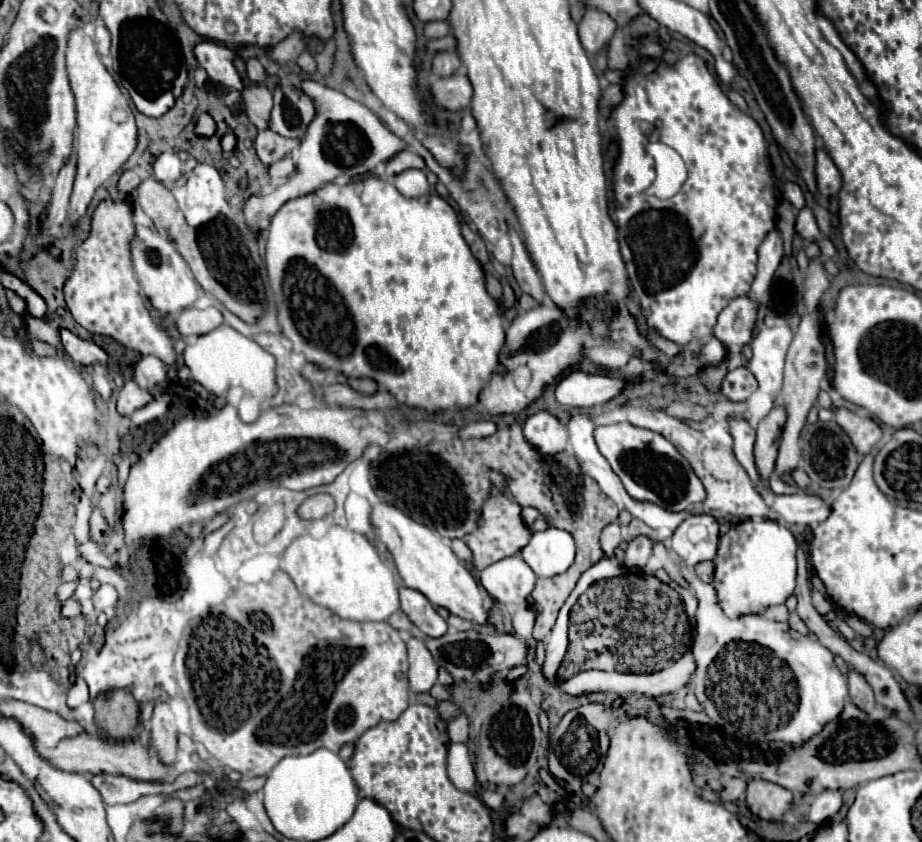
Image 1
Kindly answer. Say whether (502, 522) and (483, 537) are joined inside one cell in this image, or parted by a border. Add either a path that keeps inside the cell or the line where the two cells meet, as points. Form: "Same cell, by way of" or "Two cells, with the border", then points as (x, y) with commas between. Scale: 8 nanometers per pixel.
Same cell, by way of (492, 529)

